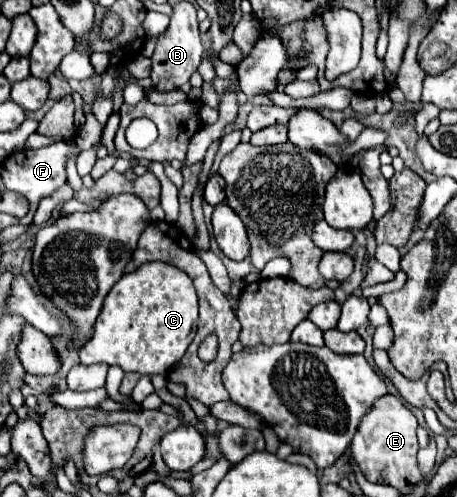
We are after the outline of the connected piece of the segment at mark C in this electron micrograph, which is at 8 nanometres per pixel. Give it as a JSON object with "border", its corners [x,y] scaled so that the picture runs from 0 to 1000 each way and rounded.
{"border":[[[357,525],[317,529],[300,545],[274,549],[247,573],[247,581],[230,598],[225,622],[212,638],[204,678],[199,678],[195,694],[177,698],[173,722],[182,734],[234,730],[234,734],[260,734],[269,746],[291,746],[291,751],[309,751],[309,755],[344,755],[344,751],[357,755],[409,706],[409,698],[422,686],[427,666],[431,666],[431,642],[435,642],[435,610],[431,610],[431,590],[427,590],[422,565],[387,537],[365,533]]]}

